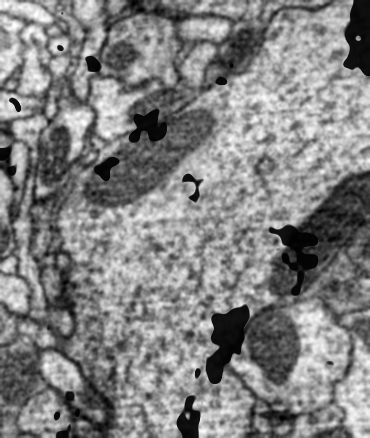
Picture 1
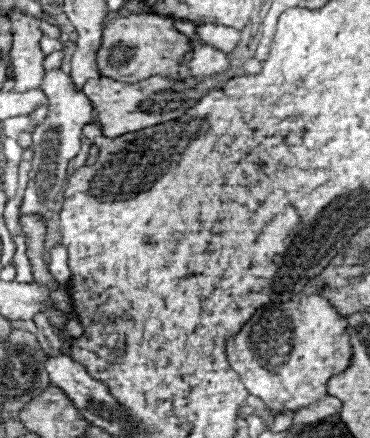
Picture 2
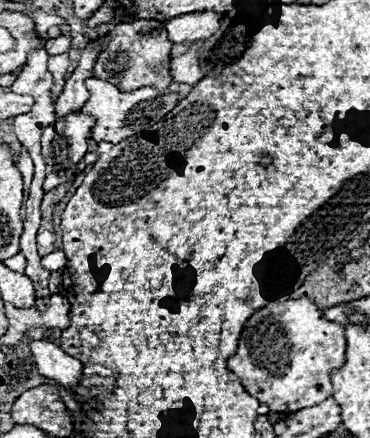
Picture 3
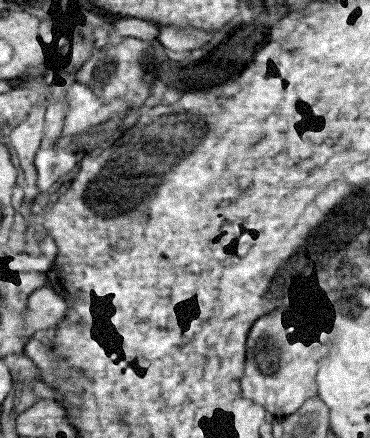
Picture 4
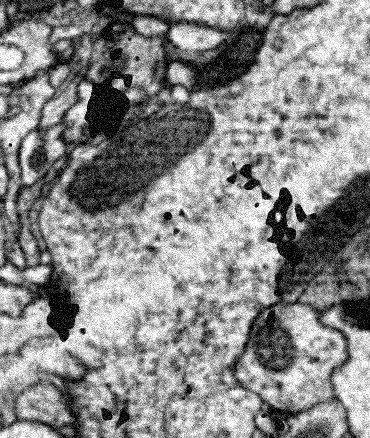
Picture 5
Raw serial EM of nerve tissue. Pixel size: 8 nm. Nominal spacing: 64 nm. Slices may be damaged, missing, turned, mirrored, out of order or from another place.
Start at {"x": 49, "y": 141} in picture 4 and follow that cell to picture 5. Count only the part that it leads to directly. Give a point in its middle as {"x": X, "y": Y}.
{"x": 55, "y": 109}

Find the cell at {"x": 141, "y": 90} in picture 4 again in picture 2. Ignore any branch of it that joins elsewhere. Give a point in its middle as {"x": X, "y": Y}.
{"x": 147, "y": 46}

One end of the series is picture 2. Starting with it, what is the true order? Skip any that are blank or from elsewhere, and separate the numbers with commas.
2, 1, 3, 5, 4

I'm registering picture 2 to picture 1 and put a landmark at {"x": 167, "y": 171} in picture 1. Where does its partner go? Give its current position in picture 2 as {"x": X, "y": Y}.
{"x": 170, "y": 168}

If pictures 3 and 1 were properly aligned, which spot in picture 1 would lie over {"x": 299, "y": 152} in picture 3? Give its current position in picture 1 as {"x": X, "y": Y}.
{"x": 297, "y": 156}

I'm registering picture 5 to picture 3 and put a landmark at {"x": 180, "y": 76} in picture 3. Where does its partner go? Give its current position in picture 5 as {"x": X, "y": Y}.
{"x": 179, "y": 79}

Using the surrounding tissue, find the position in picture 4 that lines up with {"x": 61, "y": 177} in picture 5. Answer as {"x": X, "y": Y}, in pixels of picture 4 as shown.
{"x": 75, "y": 186}

